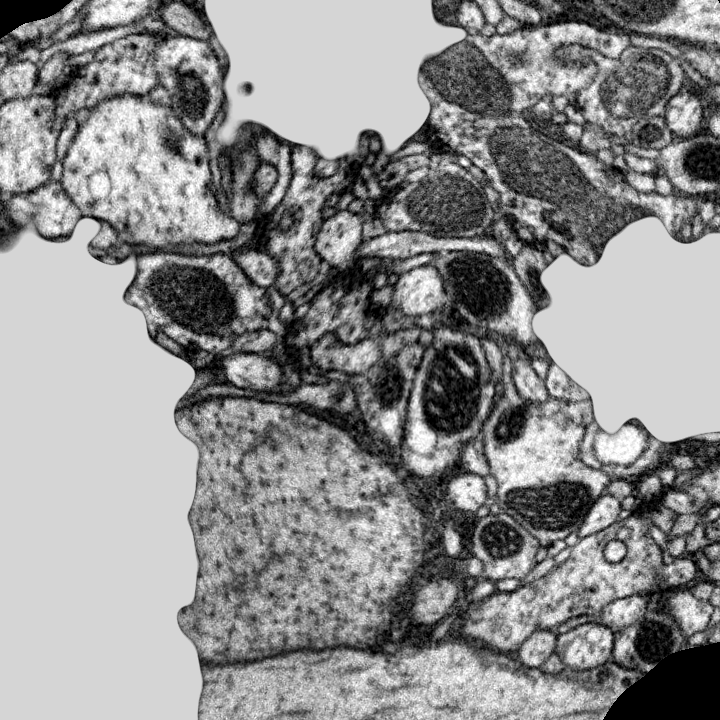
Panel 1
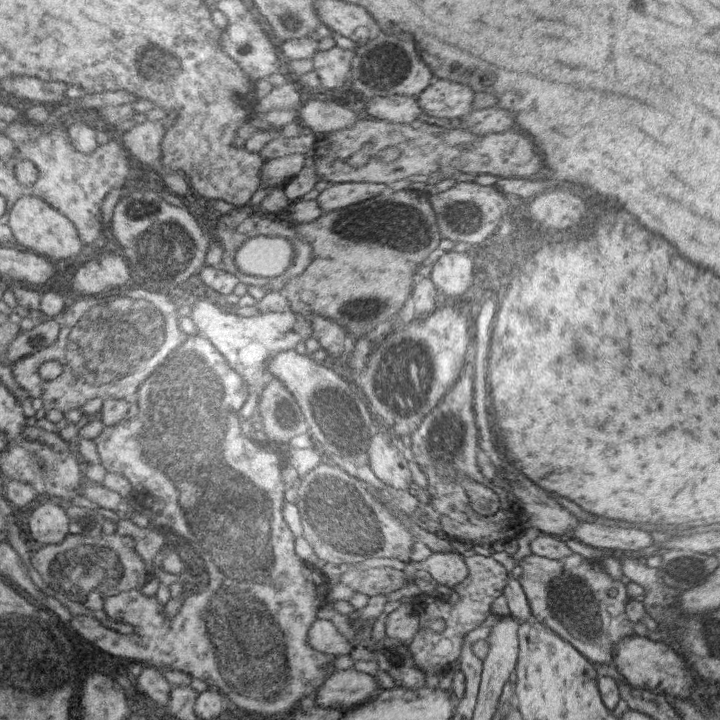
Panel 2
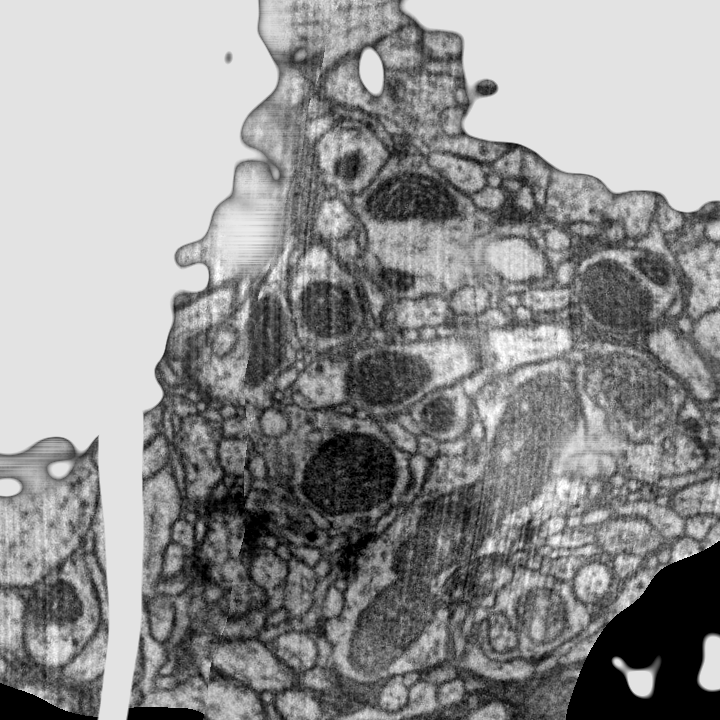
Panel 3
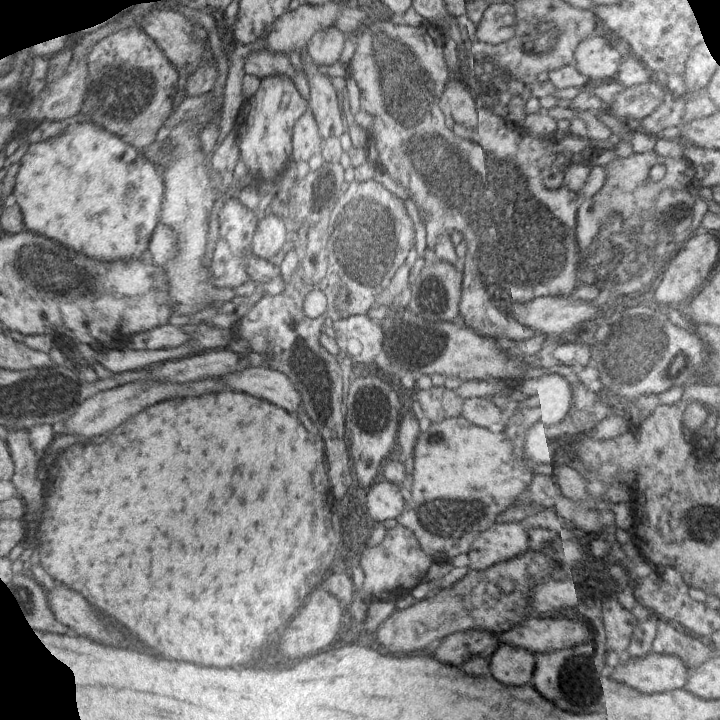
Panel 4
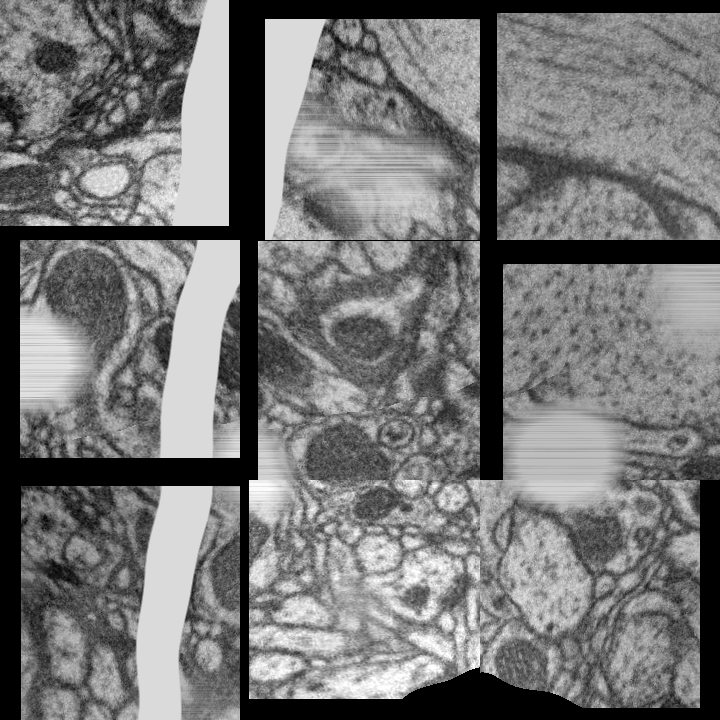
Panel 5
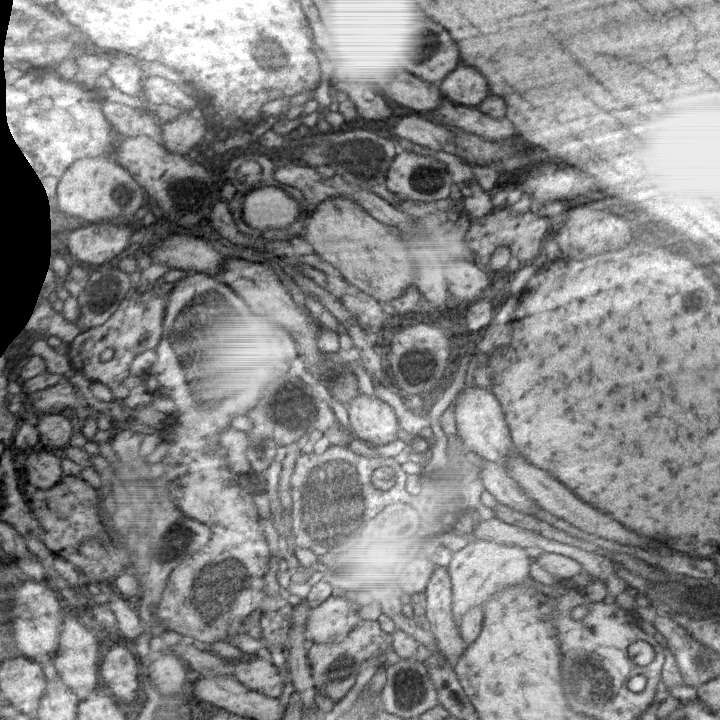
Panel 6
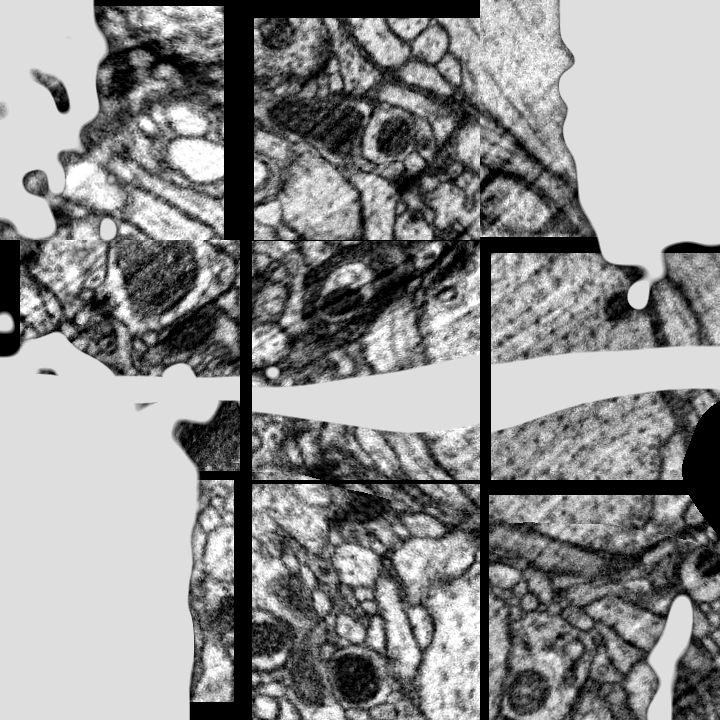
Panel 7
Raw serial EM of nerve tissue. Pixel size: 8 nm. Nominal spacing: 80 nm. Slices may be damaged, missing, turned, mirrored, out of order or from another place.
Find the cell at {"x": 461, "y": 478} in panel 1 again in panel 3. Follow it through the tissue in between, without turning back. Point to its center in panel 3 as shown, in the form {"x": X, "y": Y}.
{"x": 334, "y": 220}

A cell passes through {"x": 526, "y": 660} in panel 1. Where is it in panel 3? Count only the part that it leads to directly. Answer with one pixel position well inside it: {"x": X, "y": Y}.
{"x": 393, "y": 54}

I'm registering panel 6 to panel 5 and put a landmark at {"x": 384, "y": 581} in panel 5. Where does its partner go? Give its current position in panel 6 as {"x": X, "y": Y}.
{"x": 329, "y": 650}

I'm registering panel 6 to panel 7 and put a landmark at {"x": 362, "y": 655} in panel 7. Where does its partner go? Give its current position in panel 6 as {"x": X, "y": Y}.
{"x": 415, "y": 660}

